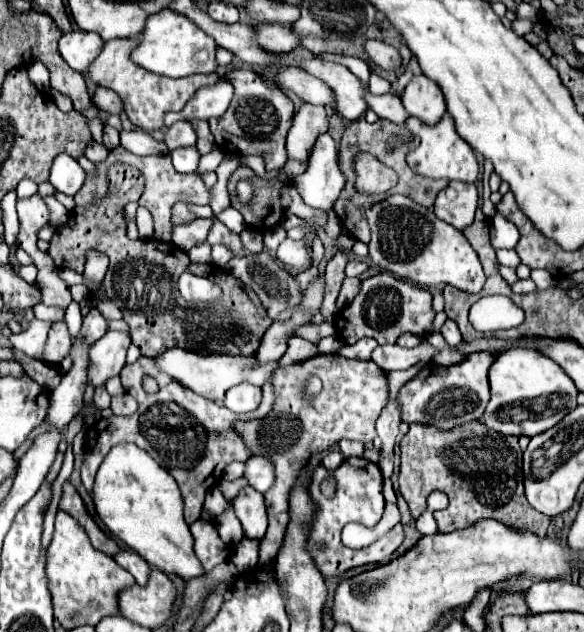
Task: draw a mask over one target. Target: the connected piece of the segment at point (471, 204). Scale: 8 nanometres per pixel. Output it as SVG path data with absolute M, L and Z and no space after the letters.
M450 181L434 201L434 213L442 221L464 229L474 221L474 211L478 207L478 191L474 183Z

